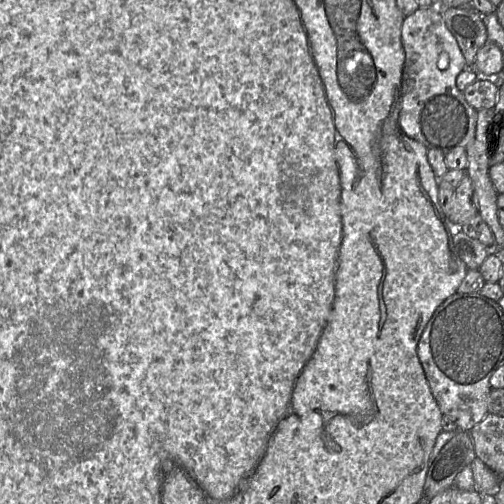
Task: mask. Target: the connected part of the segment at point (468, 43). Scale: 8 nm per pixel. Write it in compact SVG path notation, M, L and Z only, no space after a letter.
M468 7L442 9L440 13L461 49L466 67L473 67L478 50L487 41L485 17Z

